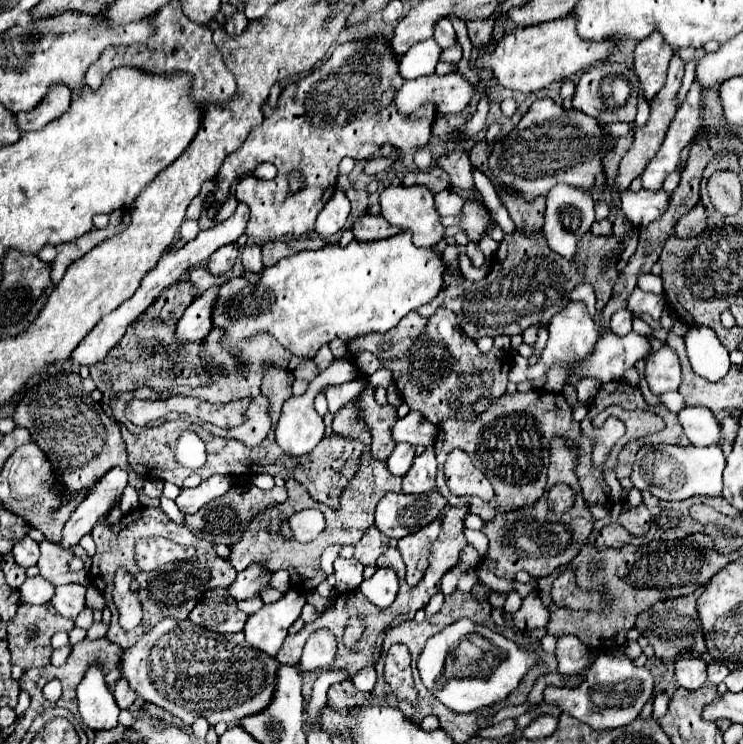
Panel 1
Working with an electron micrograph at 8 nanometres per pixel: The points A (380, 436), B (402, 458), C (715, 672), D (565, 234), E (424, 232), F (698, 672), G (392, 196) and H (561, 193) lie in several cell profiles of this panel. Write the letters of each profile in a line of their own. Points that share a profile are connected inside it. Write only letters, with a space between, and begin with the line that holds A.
A
B
C
D H
E G
F

